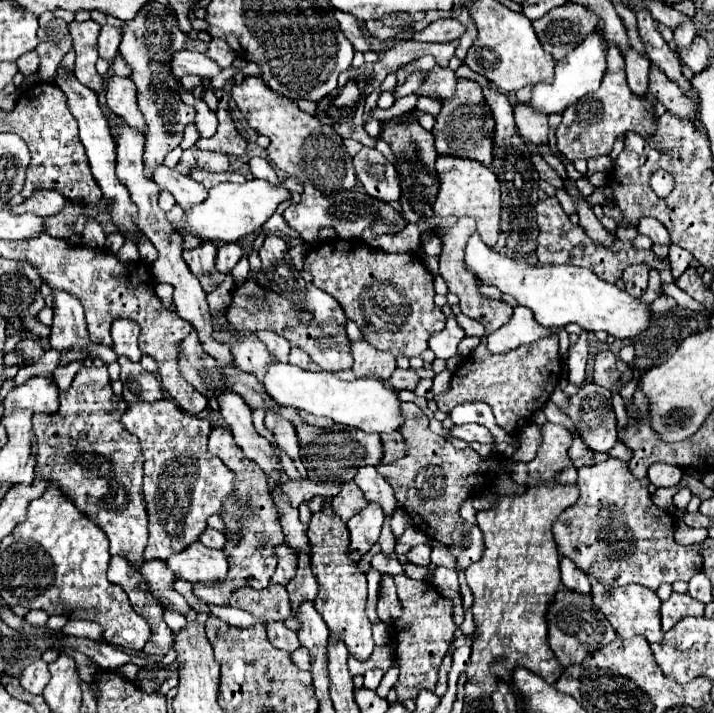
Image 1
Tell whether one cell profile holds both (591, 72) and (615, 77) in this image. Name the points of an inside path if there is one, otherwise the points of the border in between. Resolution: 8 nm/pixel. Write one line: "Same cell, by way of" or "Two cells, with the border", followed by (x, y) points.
Two cells, with the border (563, 114), (563, 111), (567, 107), (574, 105), (579, 99), (582, 99), (584, 96), (592, 95), (601, 86), (604, 74), (607, 70), (608, 44)

